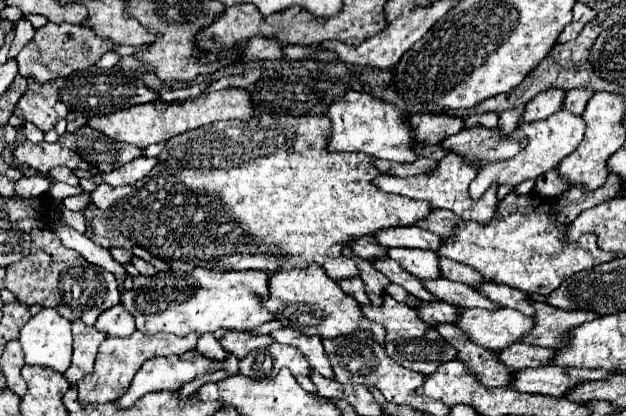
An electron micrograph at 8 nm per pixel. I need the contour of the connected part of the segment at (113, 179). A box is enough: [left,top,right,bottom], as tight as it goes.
[73,158,159,188]

